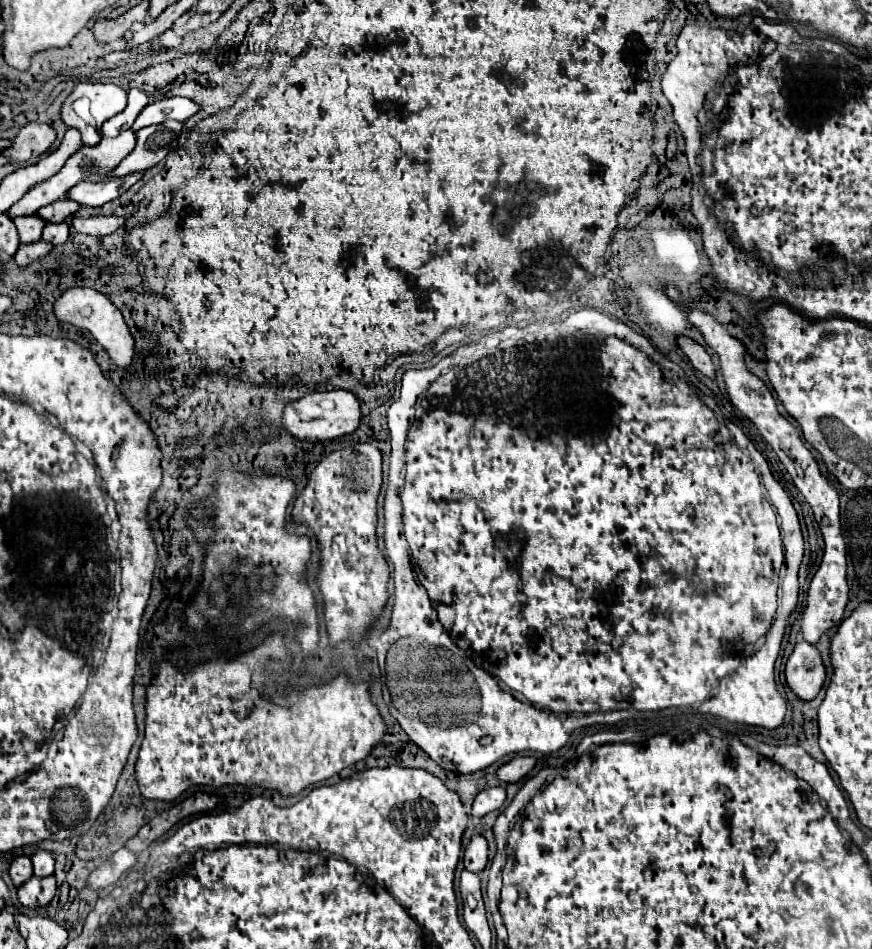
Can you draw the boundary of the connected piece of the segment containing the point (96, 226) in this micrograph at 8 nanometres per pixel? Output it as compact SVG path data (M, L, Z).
M95 216L95 218L73 218L73 228L81 234L89 234L89 236L107 236L113 234L119 226L123 226L125 218L119 216Z

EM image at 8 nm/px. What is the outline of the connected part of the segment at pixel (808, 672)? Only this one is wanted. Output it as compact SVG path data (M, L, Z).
M807 642L795 644L795 650L785 664L785 682L803 702L809 702L819 694L821 684L825 682L825 666L815 646Z

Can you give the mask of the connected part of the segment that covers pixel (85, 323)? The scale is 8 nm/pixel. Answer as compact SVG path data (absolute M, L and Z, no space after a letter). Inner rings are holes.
M69 288L53 302L53 314L61 322L67 322L67 324L73 324L77 328L89 330L93 334L93 338L109 352L111 360L117 366L127 368L131 364L131 358L133 358L133 338L129 334L129 328L127 328L127 324L125 324L125 320L121 316L121 312L101 292L97 292L93 288Z

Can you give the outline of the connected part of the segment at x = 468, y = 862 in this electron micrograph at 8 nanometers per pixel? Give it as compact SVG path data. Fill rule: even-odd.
M479 834L473 836L471 844L469 844L467 850L465 850L463 864L465 864L467 870L471 870L471 872L475 872L475 874L483 872L483 868L485 868L485 864L487 864L487 840L485 840L483 836L479 836Z

